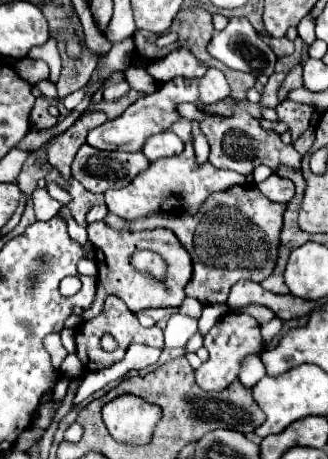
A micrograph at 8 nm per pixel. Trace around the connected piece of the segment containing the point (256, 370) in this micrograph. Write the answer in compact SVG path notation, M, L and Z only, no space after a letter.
M260 357L244 359L242 369L240 369L240 383L244 383L244 387L254 387L254 383L260 381L264 375L266 375L266 371L264 371Z

